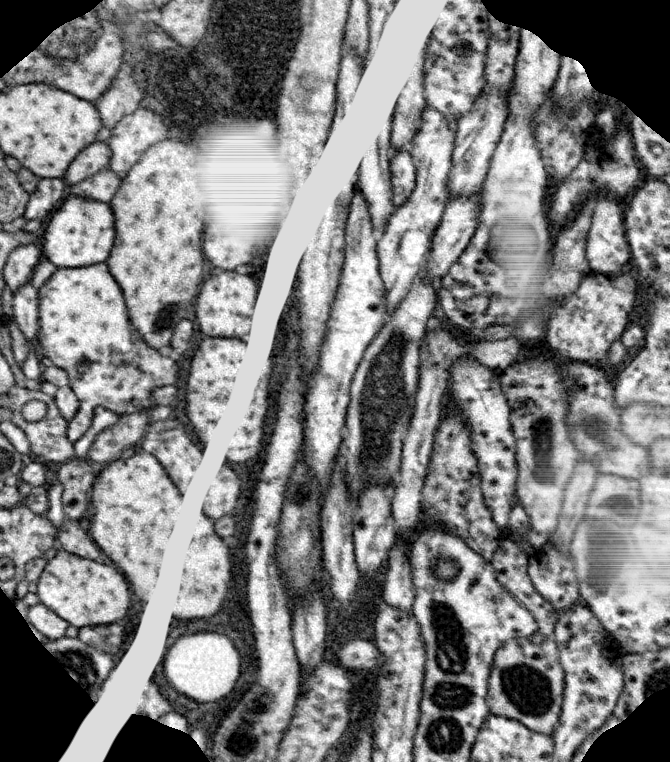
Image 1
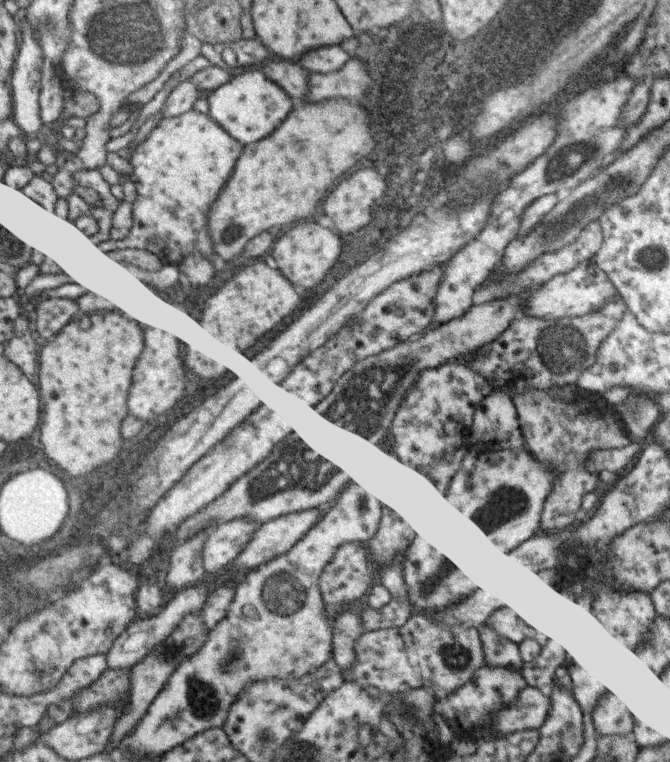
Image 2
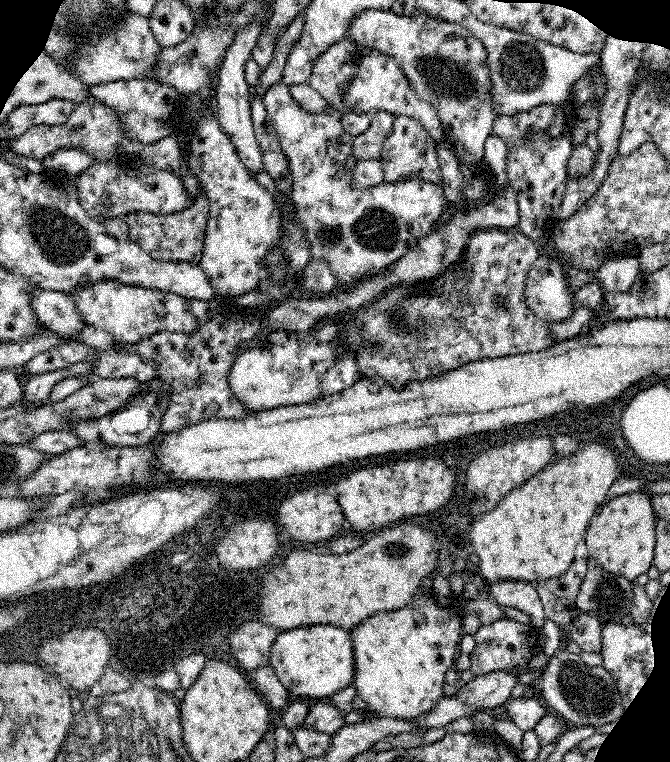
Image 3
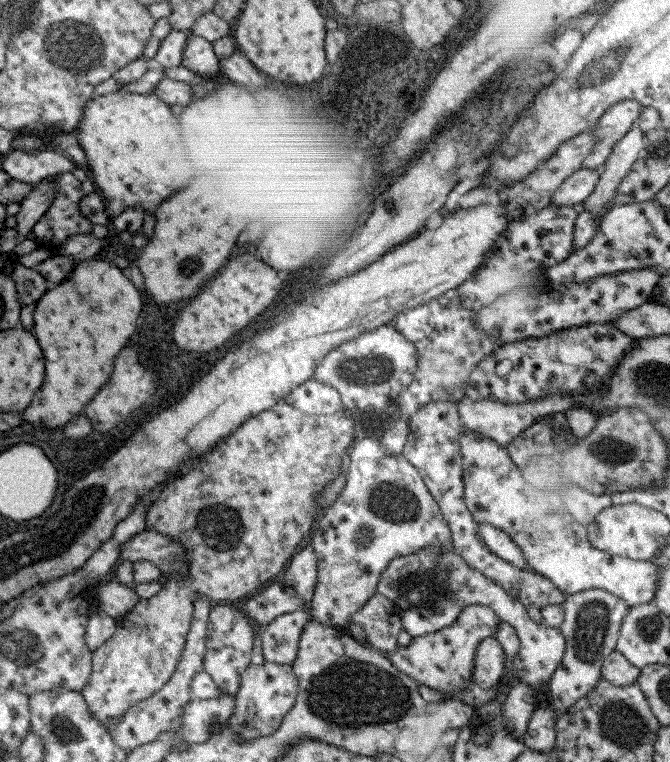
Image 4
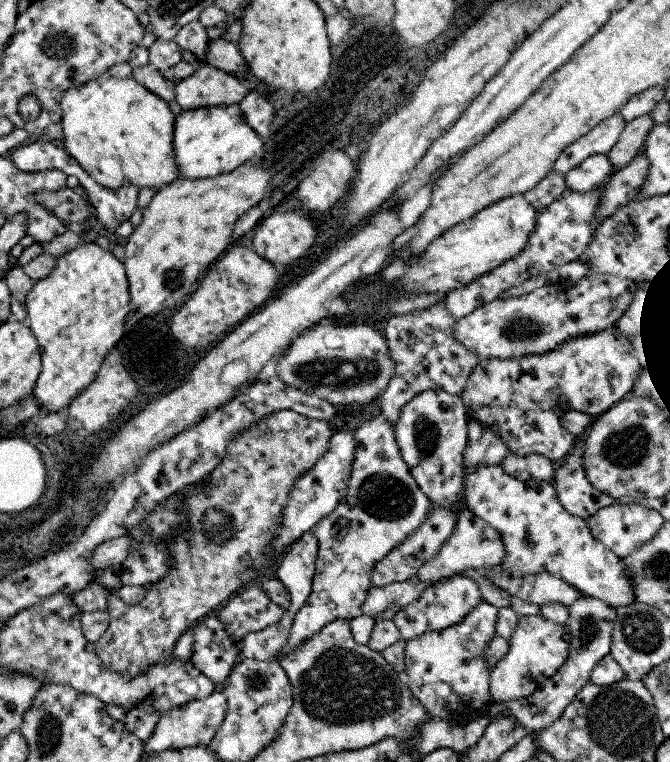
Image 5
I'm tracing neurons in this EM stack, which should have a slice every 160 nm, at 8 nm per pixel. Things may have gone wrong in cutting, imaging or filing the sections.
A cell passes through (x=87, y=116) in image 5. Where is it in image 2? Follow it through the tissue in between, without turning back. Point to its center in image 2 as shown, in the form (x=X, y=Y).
(x=177, y=172)

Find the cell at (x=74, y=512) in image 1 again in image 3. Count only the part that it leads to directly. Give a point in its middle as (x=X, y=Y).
(x=559, y=595)

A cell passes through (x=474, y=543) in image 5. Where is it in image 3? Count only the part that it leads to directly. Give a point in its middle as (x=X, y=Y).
(x=232, y=98)

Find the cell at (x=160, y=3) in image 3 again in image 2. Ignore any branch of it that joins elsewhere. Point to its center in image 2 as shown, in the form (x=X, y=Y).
(x=668, y=599)

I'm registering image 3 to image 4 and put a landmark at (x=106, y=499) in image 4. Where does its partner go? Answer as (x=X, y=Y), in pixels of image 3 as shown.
(x=593, y=378)

